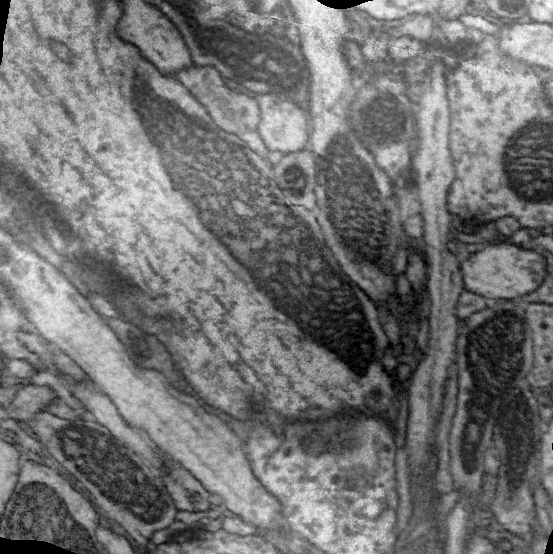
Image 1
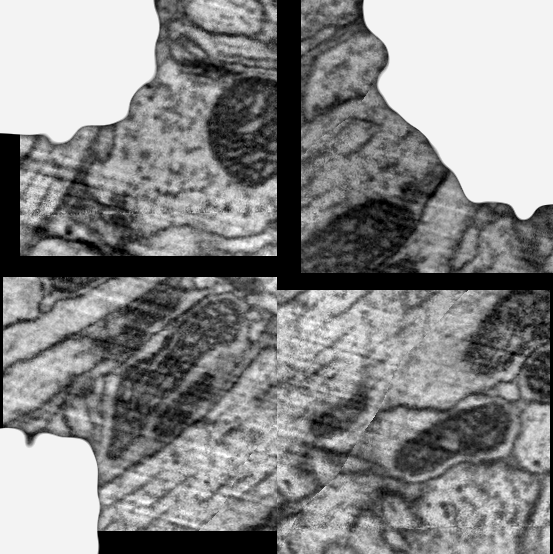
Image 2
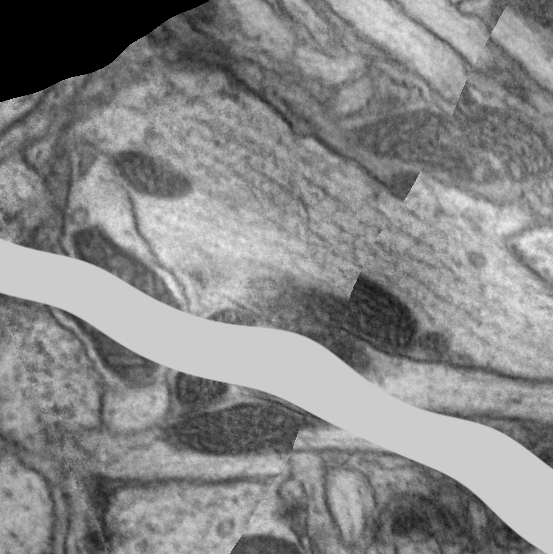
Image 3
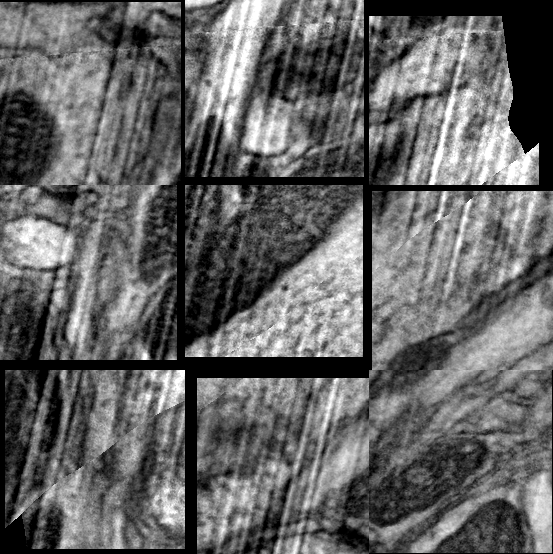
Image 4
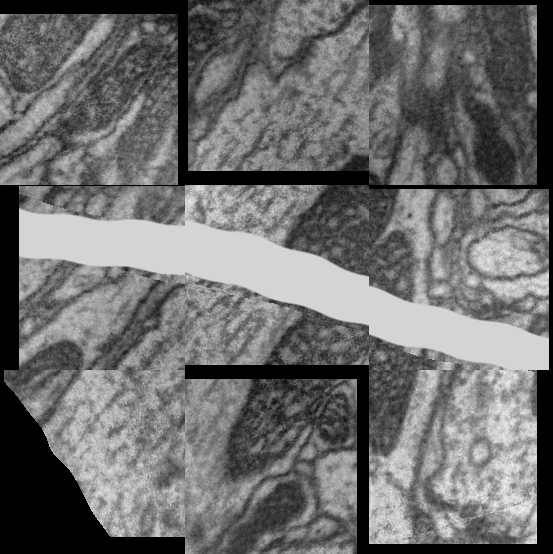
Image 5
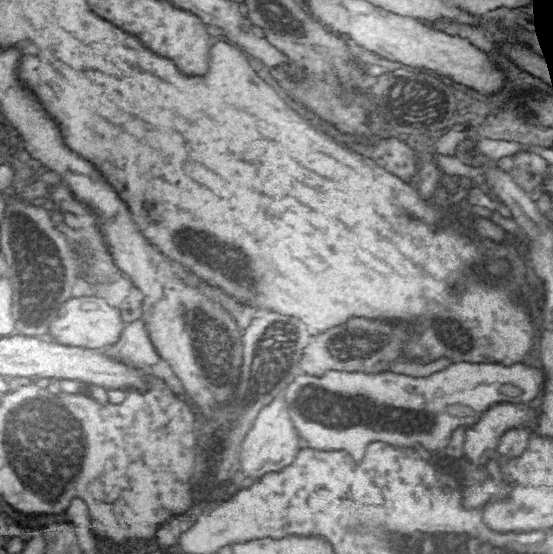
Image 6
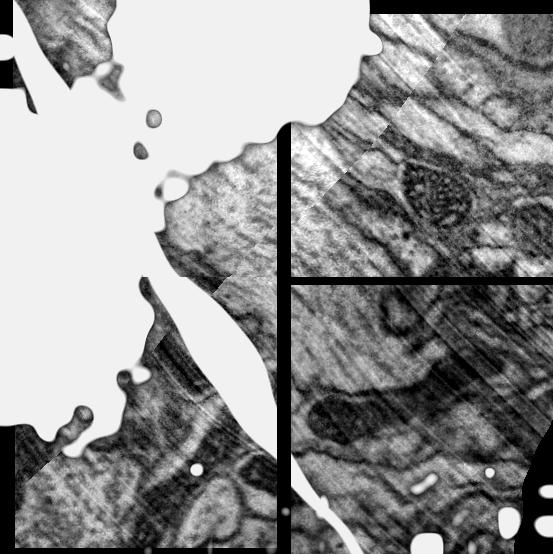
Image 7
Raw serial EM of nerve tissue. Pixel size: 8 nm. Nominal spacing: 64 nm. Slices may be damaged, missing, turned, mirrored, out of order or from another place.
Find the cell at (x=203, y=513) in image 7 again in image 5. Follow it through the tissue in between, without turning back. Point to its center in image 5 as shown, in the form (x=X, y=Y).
(x=341, y=490)

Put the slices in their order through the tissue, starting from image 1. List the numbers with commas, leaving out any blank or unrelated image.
1, 4, 5, 2, 3, 6, 7

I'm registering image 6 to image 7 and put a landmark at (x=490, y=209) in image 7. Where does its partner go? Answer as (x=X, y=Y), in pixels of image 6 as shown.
(x=475, y=103)

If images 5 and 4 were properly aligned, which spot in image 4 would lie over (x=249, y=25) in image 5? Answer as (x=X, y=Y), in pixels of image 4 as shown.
(x=309, y=496)

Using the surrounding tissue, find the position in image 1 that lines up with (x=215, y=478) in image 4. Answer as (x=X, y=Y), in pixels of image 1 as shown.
(x=336, y=493)

